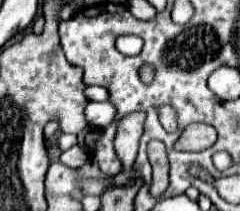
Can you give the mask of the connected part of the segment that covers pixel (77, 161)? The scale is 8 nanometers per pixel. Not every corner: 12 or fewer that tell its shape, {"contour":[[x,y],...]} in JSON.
{"contour":[[78,145],[64,151],[58,161],[70,169],[80,169],[88,155]]}

